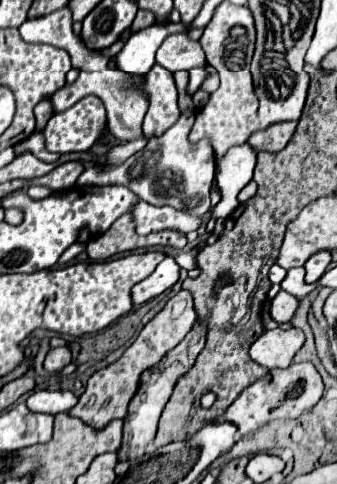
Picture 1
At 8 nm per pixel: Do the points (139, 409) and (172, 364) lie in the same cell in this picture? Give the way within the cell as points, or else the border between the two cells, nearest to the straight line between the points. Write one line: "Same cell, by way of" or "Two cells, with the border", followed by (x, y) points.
Same cell, by way of (156, 389)

